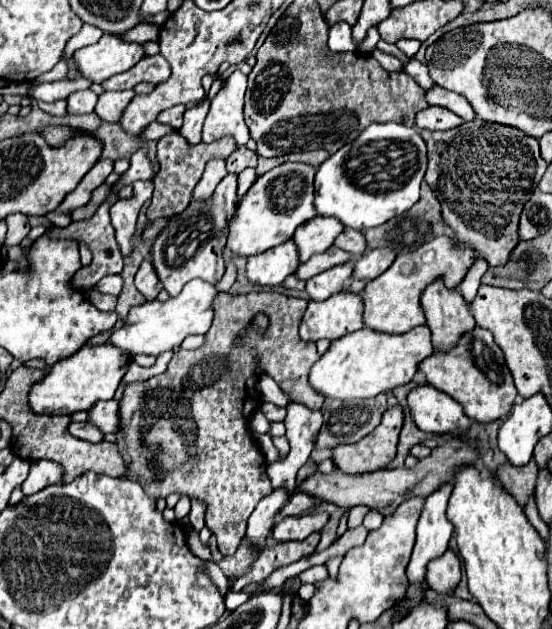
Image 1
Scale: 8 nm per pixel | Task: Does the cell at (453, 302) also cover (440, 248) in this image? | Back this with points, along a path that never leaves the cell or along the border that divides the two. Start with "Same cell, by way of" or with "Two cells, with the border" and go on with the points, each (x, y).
Two cells, with the border (427, 324), (421, 305), (421, 297), (424, 290), (437, 279), (444, 279), (445, 287), (453, 290), (458, 289)

